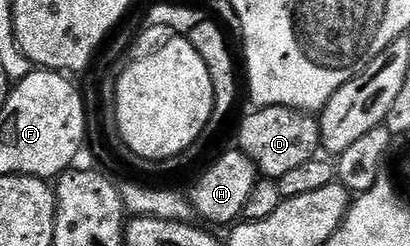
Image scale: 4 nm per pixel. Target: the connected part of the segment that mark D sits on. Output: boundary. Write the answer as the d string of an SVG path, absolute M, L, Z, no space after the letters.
M289 107L251 109L239 123L237 147L249 157L249 161L262 178L278 181L285 177L285 173L305 165L305 161L316 158L321 147L319 124L310 114L292 111Z

